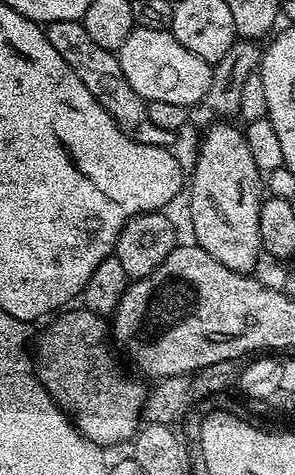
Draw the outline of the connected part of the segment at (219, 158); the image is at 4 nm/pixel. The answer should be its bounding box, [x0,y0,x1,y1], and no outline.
[187,121,263,275]

